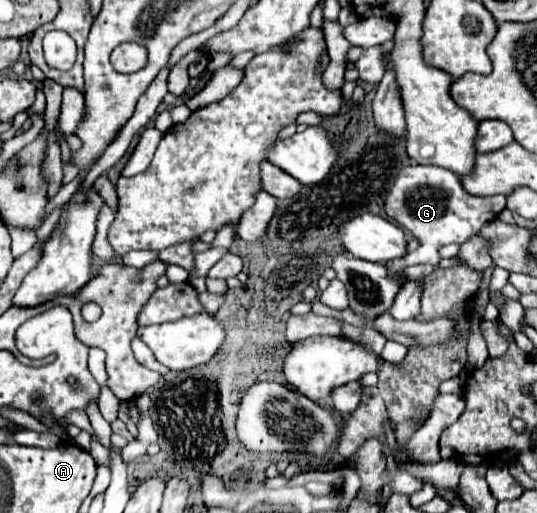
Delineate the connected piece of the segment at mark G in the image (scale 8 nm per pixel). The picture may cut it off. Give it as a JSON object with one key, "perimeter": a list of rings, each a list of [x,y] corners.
{"perimeter":[[[408,165],[396,177],[392,189],[384,199],[384,211],[390,219],[394,219],[400,227],[404,227],[412,237],[418,239],[420,247],[400,261],[388,261],[388,277],[392,281],[404,281],[402,273],[412,265],[438,265],[440,263],[440,247],[448,243],[464,243],[470,235],[478,233],[488,221],[494,221],[502,209],[506,207],[506,197],[490,195],[490,197],[474,197],[464,191],[460,185],[460,177],[456,173],[448,173],[448,169],[436,169],[430,165]]]}

